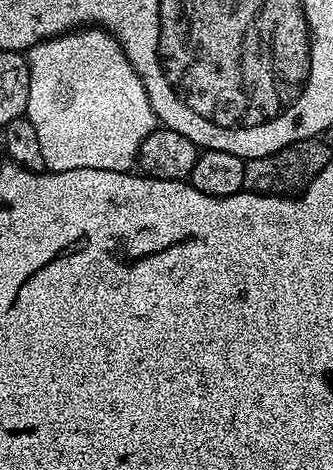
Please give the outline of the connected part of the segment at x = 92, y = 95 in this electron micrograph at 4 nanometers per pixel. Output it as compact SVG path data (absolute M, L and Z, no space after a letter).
M77 28L67 34L58 34L55 38L47 38L27 51L28 67L30 68L30 96L28 97L28 108L26 117L30 124L34 124L34 132L38 132L38 144L42 144L42 160L49 171L73 170L74 168L102 168L110 172L131 171L137 165L140 157L140 149L150 136L152 130L157 129L158 123L156 113L150 104L150 96L146 96L146 88L134 72L130 60L124 55L124 50L116 42L116 39L107 30L99 28Z

